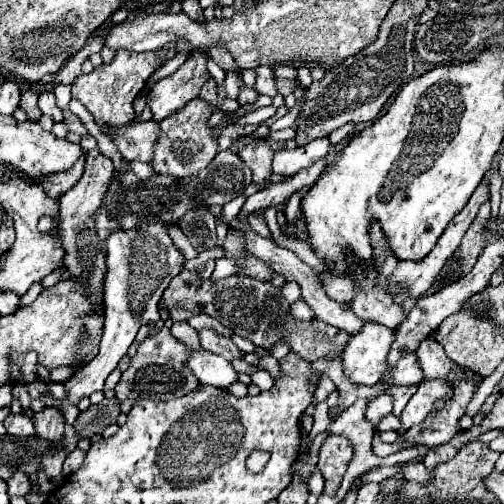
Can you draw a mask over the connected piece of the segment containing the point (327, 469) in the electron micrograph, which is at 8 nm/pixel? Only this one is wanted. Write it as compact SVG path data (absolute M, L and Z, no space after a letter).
M327 436L319 448L319 470L325 476L325 494L335 494L349 460L353 458L351 442L345 436Z

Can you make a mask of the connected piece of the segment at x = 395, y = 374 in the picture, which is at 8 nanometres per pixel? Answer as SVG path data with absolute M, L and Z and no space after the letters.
M407 354L391 368L391 378L395 380L395 384L413 386L413 384L421 384L425 376L423 376L423 370L417 364L417 356Z

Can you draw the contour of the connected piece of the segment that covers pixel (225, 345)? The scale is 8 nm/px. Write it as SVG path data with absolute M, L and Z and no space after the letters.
M201 330L199 332L201 338L201 346L213 354L223 356L225 360L235 360L235 358L243 358L243 352L231 342L231 338L225 336L217 336L213 330Z

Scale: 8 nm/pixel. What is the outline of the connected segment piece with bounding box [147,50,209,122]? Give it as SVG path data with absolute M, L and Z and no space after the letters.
M193 50L187 60L167 78L161 78L149 98L147 104L153 110L153 120L159 122L165 116L171 116L179 108L183 108L187 102L199 96L201 86L209 80L209 70L207 70L207 52Z

